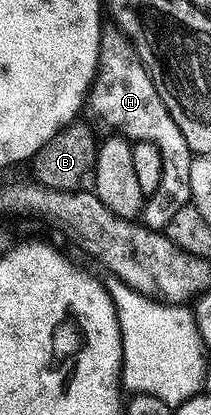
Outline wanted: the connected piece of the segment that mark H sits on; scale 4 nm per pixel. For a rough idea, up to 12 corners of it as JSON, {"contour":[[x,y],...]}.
{"contour":[[107,28],[84,102],[111,134],[151,141],[162,182],[147,229],[190,204],[191,153],[125,33]]}

